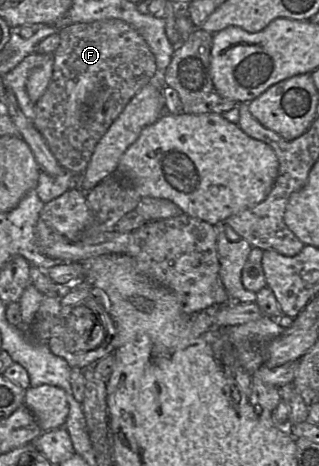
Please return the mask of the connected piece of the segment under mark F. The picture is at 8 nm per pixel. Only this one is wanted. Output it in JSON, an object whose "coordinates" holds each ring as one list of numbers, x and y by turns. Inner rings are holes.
{"coordinates":[[118,19,74,23,59,31,60,44,55,50,51,81,35,104,34,127,44,138,57,162,69,173,80,177,86,170,96,145,132,98,146,84,157,79,153,53,141,34]]}

